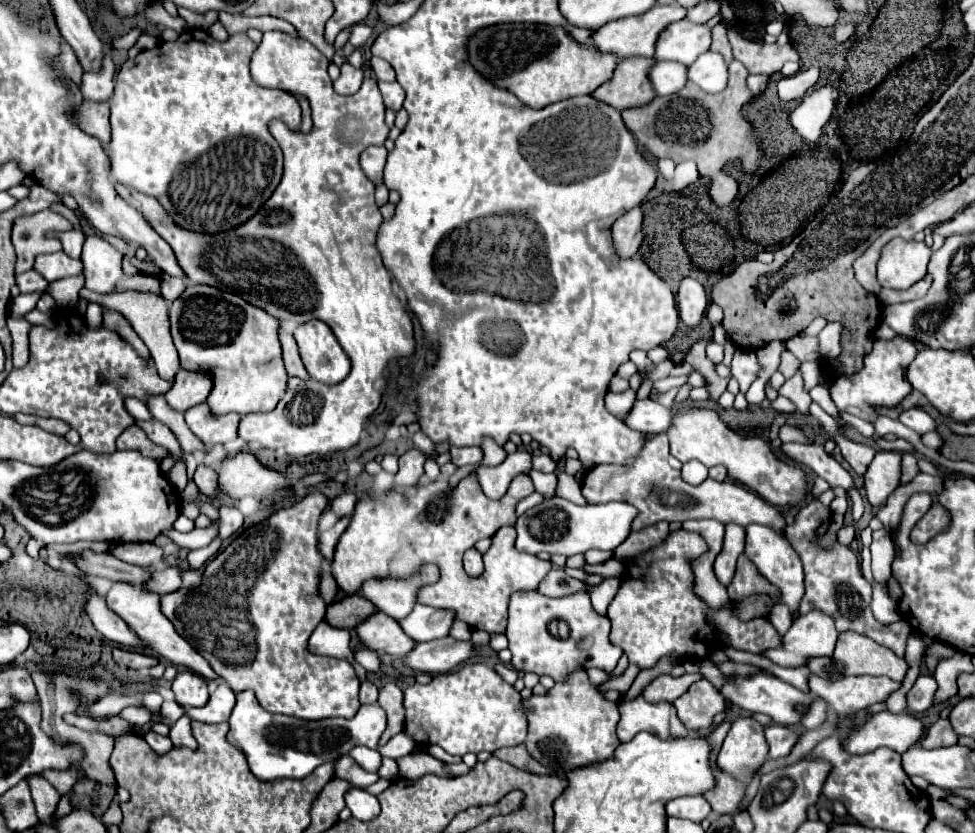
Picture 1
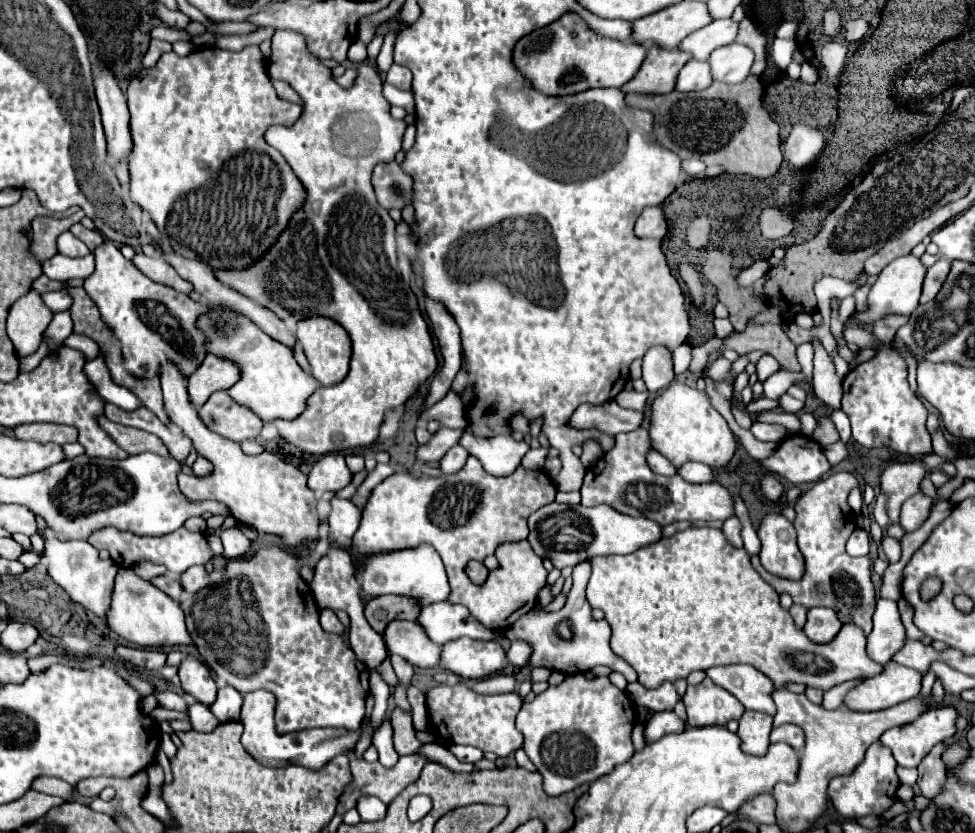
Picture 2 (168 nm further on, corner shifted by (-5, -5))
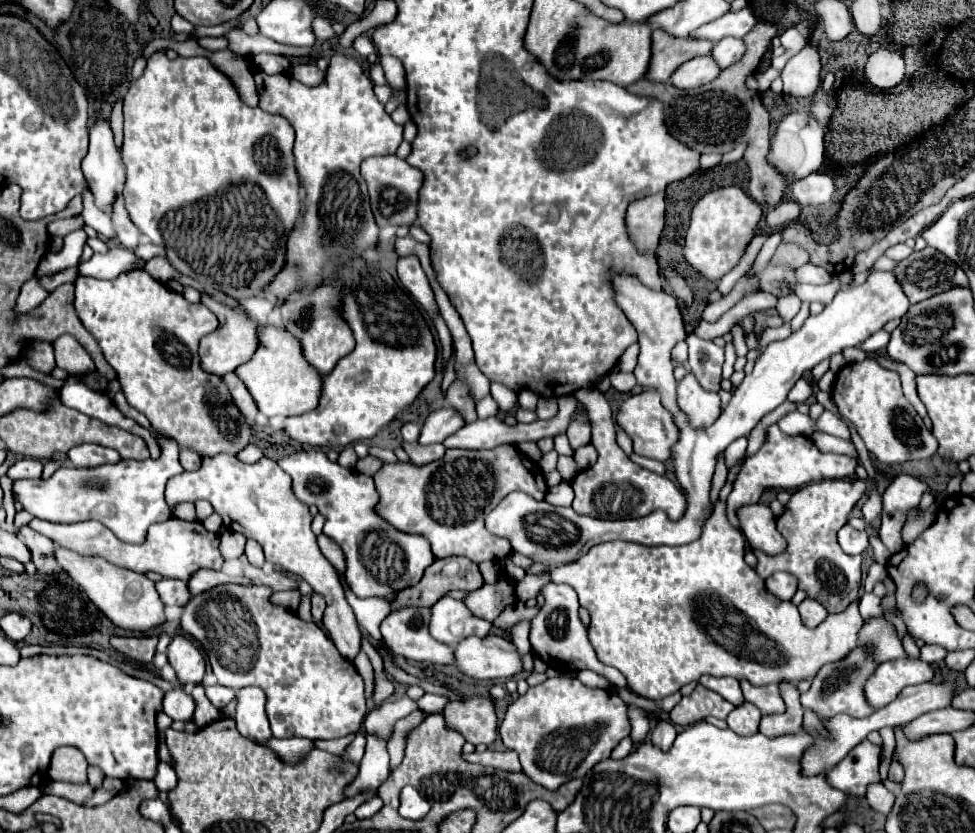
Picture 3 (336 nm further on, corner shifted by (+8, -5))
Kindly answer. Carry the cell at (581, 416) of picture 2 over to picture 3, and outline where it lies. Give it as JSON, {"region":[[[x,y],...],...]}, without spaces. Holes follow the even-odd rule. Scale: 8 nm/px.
{"region":[[[569,396],[569,398],[559,398],[559,412],[549,418],[549,420],[535,420],[531,424],[517,424],[517,426],[507,426],[505,422],[501,422],[499,418],[477,418],[475,422],[469,422],[465,424],[459,432],[455,432],[453,436],[449,436],[443,444],[447,448],[469,448],[469,450],[487,450],[487,448],[495,448],[495,446],[501,446],[501,444],[509,444],[509,442],[537,442],[545,436],[557,436],[557,434],[563,434],[567,432],[573,416],[581,414],[585,410],[585,406],[575,398],[575,396]]]}

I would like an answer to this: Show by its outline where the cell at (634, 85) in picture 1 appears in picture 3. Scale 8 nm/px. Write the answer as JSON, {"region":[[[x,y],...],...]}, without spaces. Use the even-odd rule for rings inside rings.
{"region":[[[653,30],[651,38],[651,62],[645,78],[651,78],[655,82],[667,82],[677,66],[691,58],[705,56],[713,46],[711,42],[695,38],[673,38],[663,30]]]}

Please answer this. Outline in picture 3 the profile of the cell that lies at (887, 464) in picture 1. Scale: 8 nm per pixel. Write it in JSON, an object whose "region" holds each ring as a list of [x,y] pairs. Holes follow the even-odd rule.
{"region":[[[899,474],[883,492],[879,538],[891,554],[897,554],[903,548],[901,528],[905,522],[905,512],[921,502],[921,494],[925,490],[929,490],[927,482],[921,482],[917,476],[911,474]]]}

